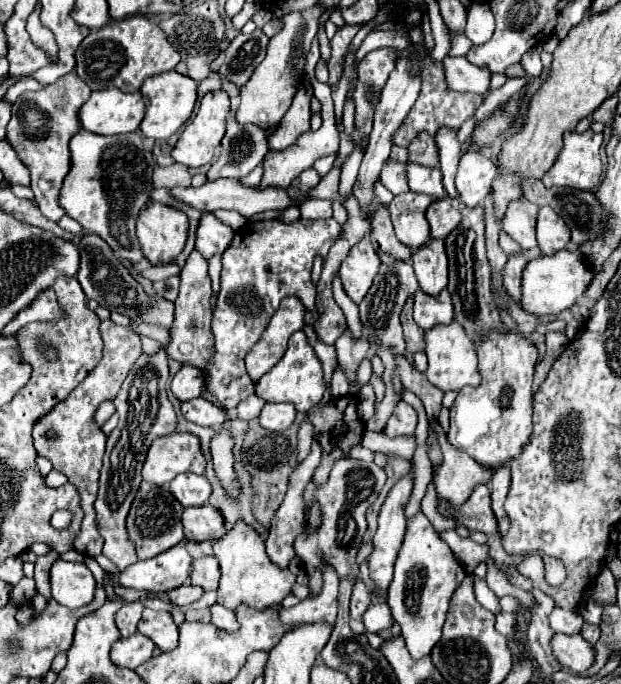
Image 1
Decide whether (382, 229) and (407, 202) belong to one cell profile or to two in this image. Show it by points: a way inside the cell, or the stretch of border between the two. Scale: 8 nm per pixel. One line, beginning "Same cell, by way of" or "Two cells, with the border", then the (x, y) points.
Two cells, with the border (389, 206), (391, 222), (393, 222), (396, 237), (410, 247), (413, 252)

